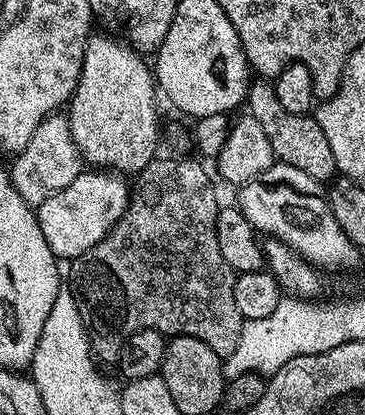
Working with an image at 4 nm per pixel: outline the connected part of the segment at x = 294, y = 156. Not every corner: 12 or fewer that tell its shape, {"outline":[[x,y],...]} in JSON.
{"outline":[[252,80],[245,109],[276,158],[320,183],[336,176],[314,116],[285,111],[270,80]]}

